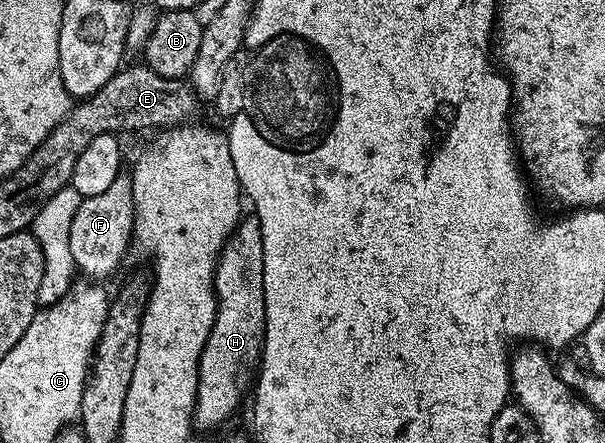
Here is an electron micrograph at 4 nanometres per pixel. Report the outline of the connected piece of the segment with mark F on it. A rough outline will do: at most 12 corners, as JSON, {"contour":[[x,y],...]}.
{"contour":[[133,180],[84,197],[71,257],[104,280],[133,239]]}

